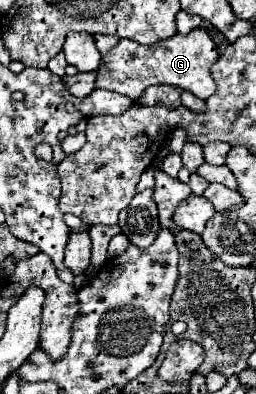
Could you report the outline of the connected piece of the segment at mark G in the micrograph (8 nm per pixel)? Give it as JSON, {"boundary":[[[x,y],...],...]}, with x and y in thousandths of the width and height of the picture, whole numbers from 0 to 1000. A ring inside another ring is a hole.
{"boundary":[[[754,74],[738,89],[691,84],[613,114],[543,114],[512,99],[473,99],[434,129],[402,135],[395,165],[379,175],[371,221],[496,241],[512,256],[535,256],[559,231],[590,216],[691,216],[723,231],[746,231],[777,251],[809,251],[840,236],[840,206],[824,195],[824,165],[855,150],[848,114],[801,74]]]}

